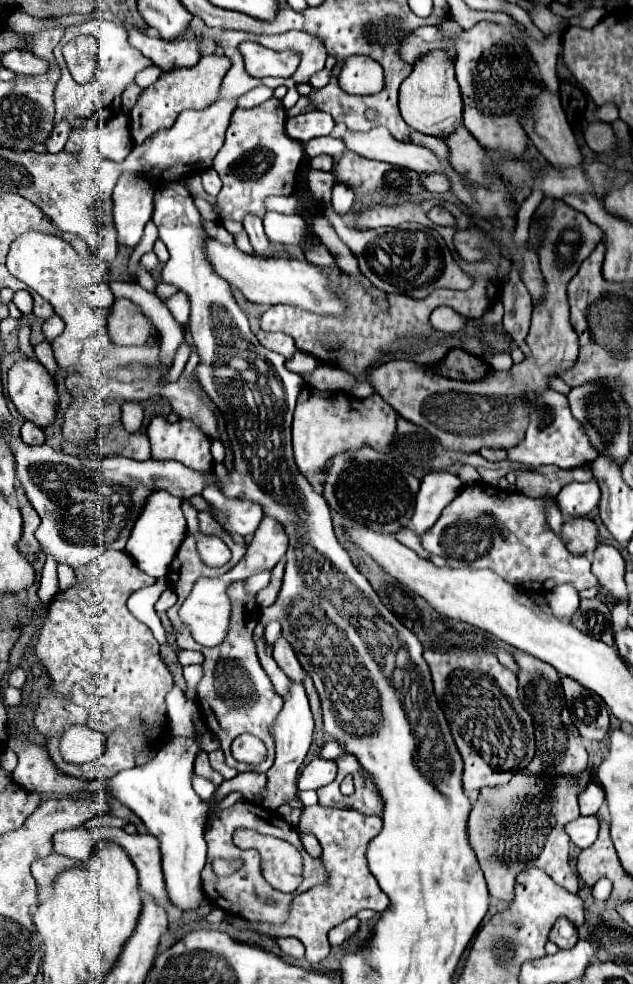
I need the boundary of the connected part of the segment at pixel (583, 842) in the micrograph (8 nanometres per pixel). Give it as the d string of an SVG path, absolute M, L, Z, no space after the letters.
M596 815L578 817L578 819L574 819L566 825L566 833L570 835L570 841L574 845L578 845L580 849L586 849L596 841L598 829L600 829L600 821L598 821Z

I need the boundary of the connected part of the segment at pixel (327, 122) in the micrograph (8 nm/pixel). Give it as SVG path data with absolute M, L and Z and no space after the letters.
M308 111L308 113L286 119L286 133L290 137L296 137L296 141L300 141L300 143L306 143L314 137L330 135L332 127L334 127L332 117L328 117L328 113L320 113L320 111Z

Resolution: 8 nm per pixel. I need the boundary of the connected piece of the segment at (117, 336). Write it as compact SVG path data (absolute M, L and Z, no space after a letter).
M116 297L112 315L108 317L108 329L114 345L144 345L152 325L138 305L124 301L124 297Z

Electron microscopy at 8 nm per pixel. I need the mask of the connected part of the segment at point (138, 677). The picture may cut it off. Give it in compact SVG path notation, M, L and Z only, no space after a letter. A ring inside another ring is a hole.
M108 551L102 553L96 561L90 563L90 567L76 569L76 585L68 591L58 593L52 603L46 609L44 625L38 635L36 643L36 655L38 663L50 673L54 681L54 689L40 701L40 707L34 715L34 725L40 731L40 735L46 735L46 749L52 755L54 763L72 777L82 779L108 779L114 777L120 769L130 769L136 765L136 753L144 747L154 747L154 737L144 735L142 729L148 721L162 721L166 723L166 693L172 689L174 681L168 673L166 665L162 663L158 655L158 641L154 639L152 631L140 623L126 607L128 597L146 585L152 585L156 579L140 571L134 561L124 551ZM72 725L88 725L96 731L100 731L106 737L106 749L104 753L90 763L74 765L66 763L60 757L58 743L62 733Z

